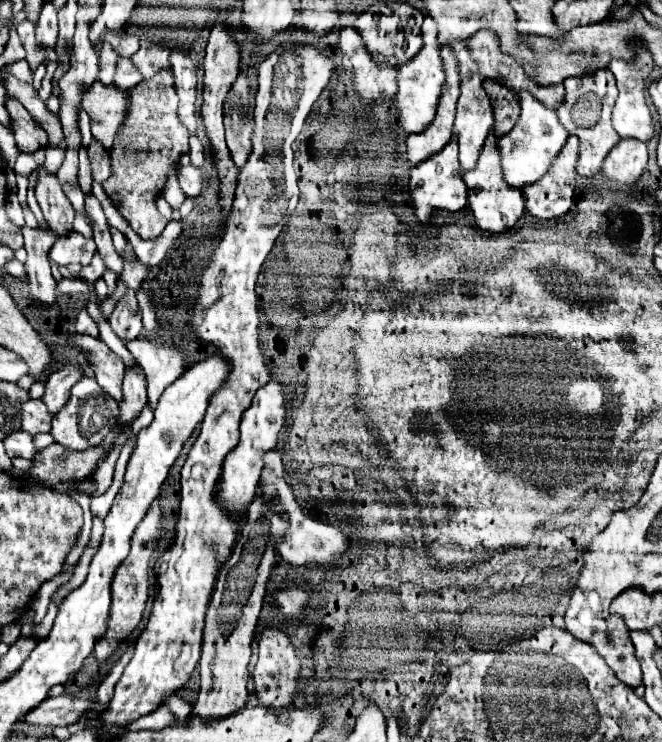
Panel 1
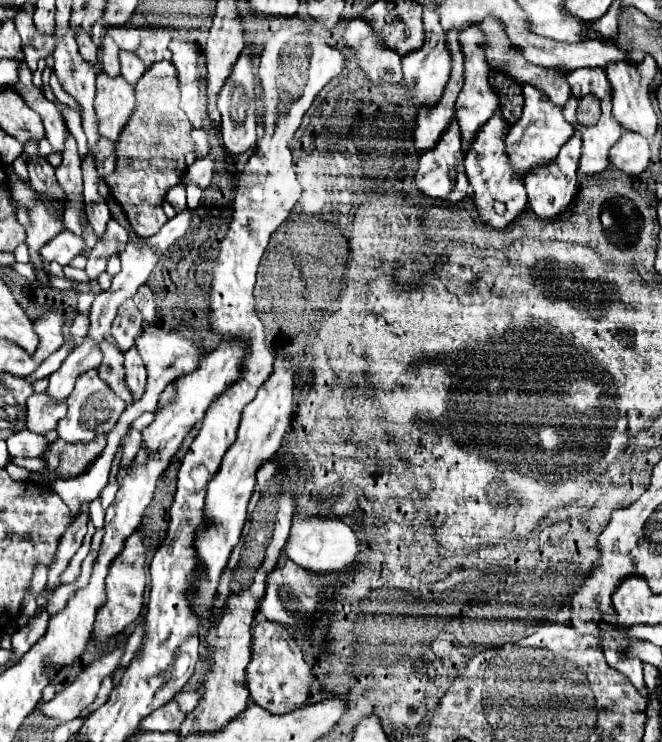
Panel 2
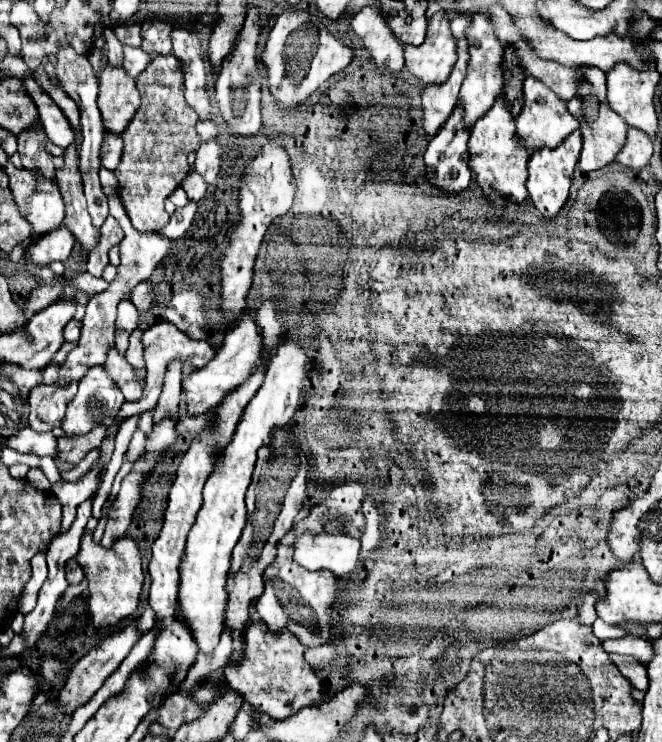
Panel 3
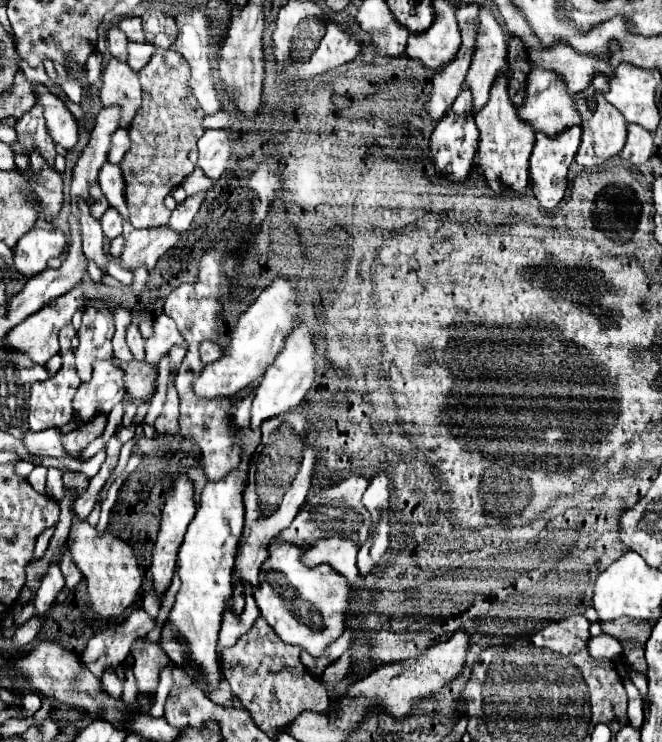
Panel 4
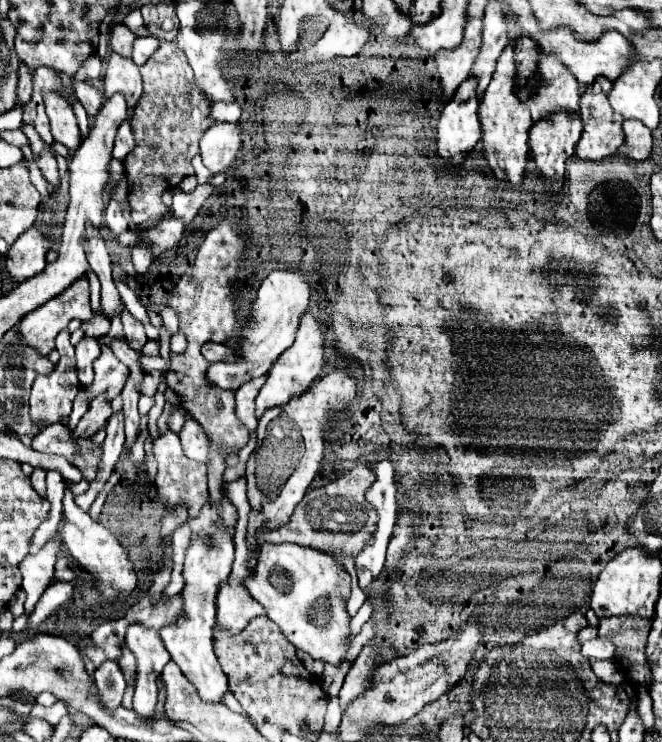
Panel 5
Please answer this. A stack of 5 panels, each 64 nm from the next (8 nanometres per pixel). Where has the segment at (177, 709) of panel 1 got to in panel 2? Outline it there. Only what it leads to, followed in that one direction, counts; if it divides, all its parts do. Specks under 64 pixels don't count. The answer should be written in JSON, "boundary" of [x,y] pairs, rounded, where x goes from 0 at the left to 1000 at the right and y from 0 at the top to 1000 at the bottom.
{"boundary":[[[296,930],[296,933],[272,933],[272,938],[266,938],[263,943],[269,943],[272,957],[284,962],[284,960],[290,960],[299,951],[302,941],[305,941],[305,935]]]}

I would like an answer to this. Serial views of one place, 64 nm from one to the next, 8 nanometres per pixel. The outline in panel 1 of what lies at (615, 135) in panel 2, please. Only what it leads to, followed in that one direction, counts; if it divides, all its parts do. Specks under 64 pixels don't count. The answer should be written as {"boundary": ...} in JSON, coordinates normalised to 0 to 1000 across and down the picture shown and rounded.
{"boundary":[[[921,119],[921,124],[909,132],[909,151],[894,173],[873,173],[873,170],[867,173],[861,167],[864,178],[870,178],[870,183],[876,186],[876,213],[870,224],[870,232],[876,237],[900,237],[909,226],[915,208],[937,191],[937,183],[921,164],[927,135],[931,135],[931,119]]]}

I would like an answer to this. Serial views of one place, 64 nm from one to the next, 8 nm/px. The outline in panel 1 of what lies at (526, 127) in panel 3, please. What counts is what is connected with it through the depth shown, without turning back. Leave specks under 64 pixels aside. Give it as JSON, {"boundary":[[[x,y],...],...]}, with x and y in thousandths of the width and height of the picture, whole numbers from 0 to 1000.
{"boundary":[[[785,124],[785,140],[789,140],[785,162],[764,183],[752,189],[761,237],[764,237],[764,245],[776,253],[789,253],[792,248],[801,248],[819,240],[858,189],[858,175],[846,167],[840,148],[825,146],[801,124]]]}

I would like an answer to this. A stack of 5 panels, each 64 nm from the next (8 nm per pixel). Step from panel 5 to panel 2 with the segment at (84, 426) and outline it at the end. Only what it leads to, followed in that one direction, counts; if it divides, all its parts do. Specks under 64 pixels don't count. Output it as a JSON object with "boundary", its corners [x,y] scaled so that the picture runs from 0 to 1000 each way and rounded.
{"boundary":[[[148,585],[139,596],[115,596],[115,598],[103,598],[94,590],[88,590],[76,601],[76,615],[66,617],[91,644],[103,644],[124,639],[130,625],[142,623],[157,606],[157,601],[160,601],[157,585]]]}

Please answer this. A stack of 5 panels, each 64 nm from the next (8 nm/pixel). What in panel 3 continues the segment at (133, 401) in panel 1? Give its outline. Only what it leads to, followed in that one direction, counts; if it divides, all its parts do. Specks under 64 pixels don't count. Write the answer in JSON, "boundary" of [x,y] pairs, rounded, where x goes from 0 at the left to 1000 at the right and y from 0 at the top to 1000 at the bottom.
{"boundary":[[[211,447],[205,450],[196,450],[196,469],[190,474],[190,485],[205,493],[208,499],[218,499],[218,472],[215,472],[215,458],[208,453]]]}

